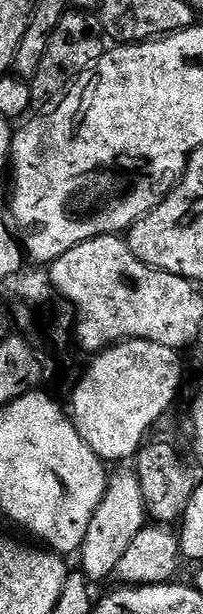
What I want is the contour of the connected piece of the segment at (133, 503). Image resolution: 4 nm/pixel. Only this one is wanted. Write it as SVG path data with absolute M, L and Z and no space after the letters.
M126 467L119 469L122 469L119 473L109 474L102 502L100 507L96 507L96 515L92 515L92 523L88 523L88 535L84 535L84 543L80 550L80 558L82 557L80 571L90 583L102 581L105 577L113 578L116 563L120 563L124 550L148 524L144 495L140 491L137 472L130 470L129 473Z

